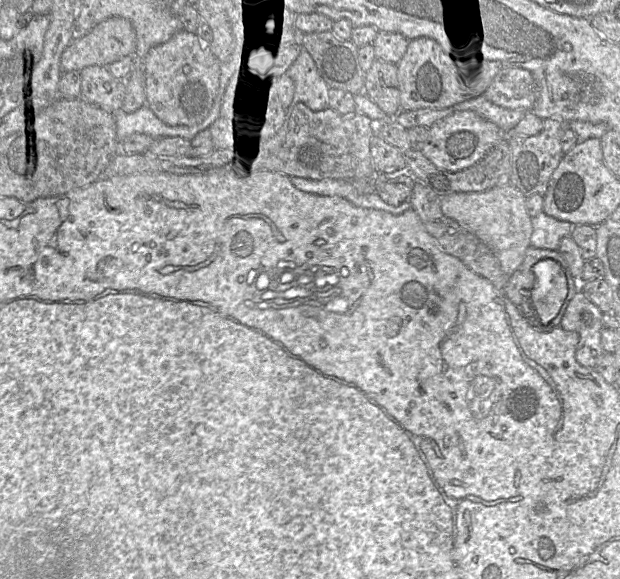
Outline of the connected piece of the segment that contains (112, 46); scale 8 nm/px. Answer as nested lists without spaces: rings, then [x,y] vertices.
[[[111,17],[99,24],[85,36],[74,40],[64,51],[61,57],[63,73],[81,72],[88,66],[108,67],[125,56],[134,56],[136,49],[136,34],[131,22],[122,17]]]

